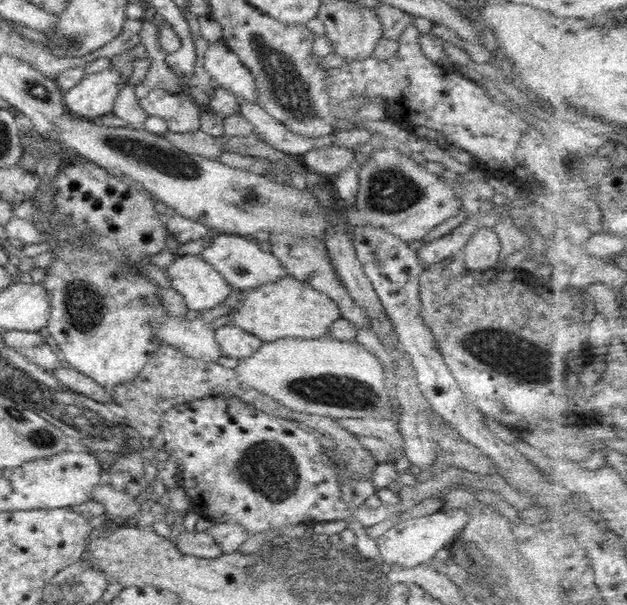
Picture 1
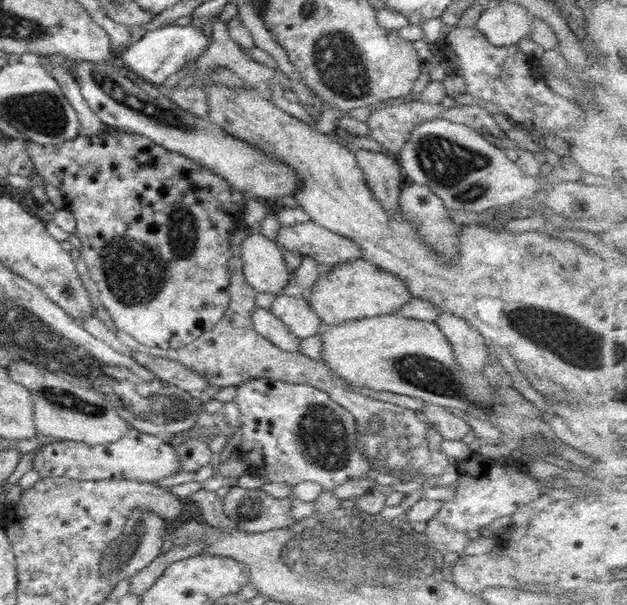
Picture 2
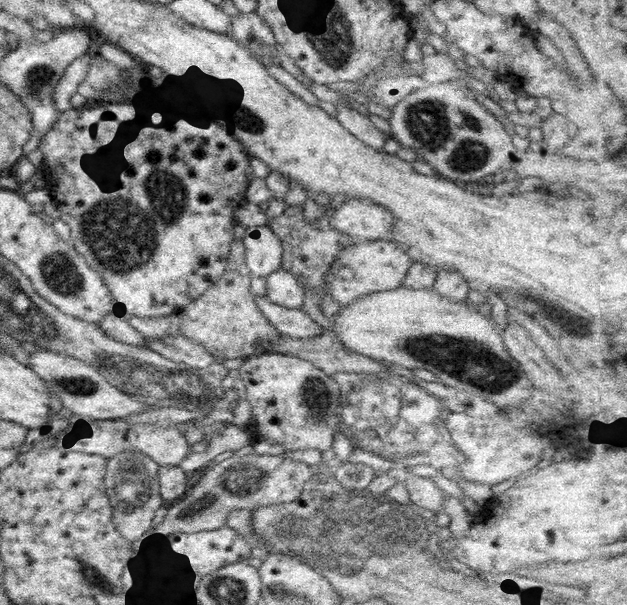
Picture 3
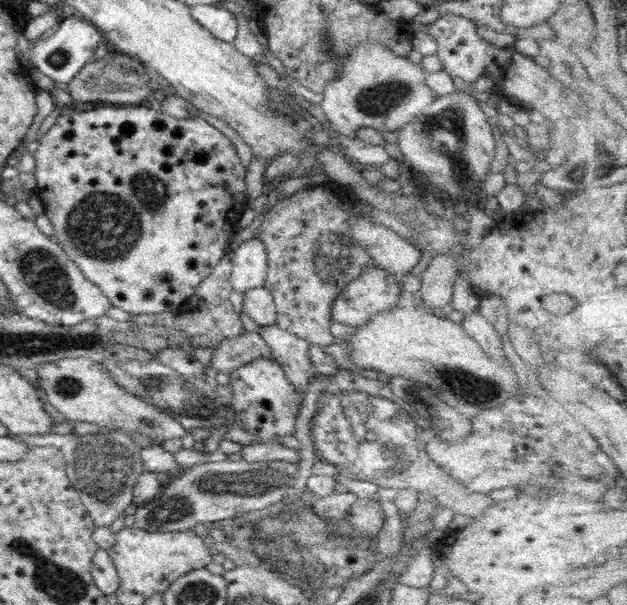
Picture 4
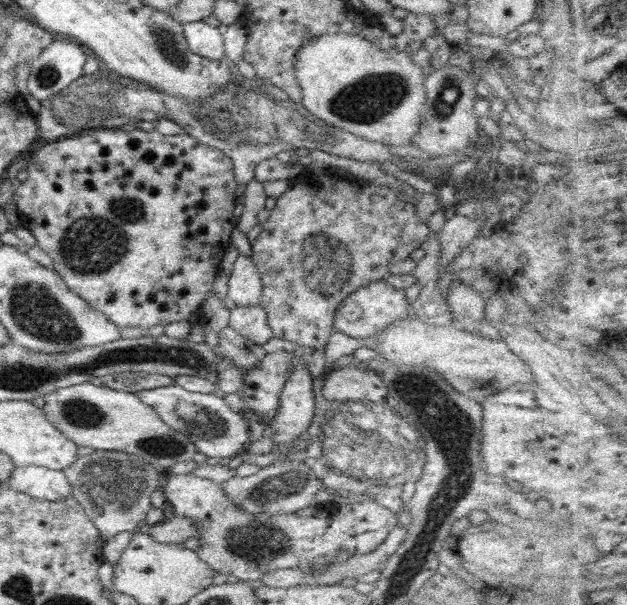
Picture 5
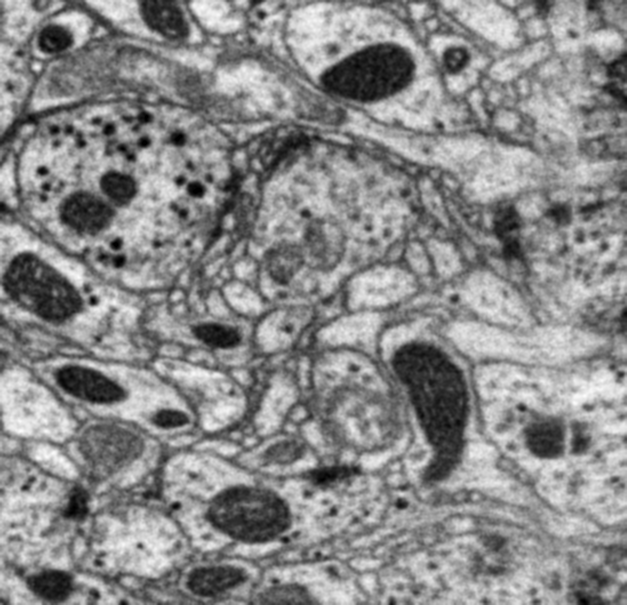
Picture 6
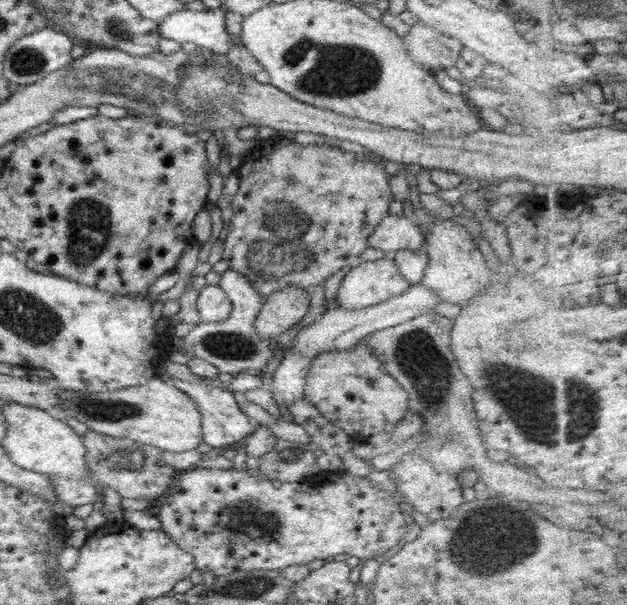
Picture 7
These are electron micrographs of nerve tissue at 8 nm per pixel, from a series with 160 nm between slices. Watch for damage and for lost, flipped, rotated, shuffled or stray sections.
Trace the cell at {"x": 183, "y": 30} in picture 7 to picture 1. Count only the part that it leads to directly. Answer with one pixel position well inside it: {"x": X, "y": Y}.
{"x": 95, "y": 97}

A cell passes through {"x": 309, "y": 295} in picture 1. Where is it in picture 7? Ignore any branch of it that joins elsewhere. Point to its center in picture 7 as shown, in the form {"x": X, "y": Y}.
{"x": 372, "y": 283}

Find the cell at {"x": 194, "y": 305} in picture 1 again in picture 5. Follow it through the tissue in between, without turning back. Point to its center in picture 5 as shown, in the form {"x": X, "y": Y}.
{"x": 245, "y": 285}

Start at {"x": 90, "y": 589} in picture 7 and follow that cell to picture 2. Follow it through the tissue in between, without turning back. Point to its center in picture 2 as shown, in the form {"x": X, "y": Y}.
{"x": 177, "y": 604}

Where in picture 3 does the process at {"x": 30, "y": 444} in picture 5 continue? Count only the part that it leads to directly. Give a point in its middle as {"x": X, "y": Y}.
{"x": 15, "y": 393}

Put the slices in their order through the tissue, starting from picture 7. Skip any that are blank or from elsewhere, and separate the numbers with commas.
7, 6, 5, 4, 3, 2, 1

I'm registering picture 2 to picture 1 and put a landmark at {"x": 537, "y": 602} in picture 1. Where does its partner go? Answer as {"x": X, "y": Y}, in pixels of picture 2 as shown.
{"x": 586, "y": 579}

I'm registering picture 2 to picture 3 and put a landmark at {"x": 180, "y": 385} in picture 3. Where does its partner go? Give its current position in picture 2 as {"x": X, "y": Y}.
{"x": 188, "y": 410}

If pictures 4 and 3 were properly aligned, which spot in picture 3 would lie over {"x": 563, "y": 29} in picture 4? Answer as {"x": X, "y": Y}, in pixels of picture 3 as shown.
{"x": 562, "y": 1}

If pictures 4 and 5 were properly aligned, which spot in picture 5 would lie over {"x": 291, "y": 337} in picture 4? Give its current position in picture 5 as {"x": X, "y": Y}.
{"x": 289, "y": 347}

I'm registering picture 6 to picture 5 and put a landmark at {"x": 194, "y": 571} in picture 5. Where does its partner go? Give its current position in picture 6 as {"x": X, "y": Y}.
{"x": 181, "y": 542}

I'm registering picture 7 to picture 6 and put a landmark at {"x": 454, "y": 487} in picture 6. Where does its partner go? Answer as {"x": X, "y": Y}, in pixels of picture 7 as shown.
{"x": 451, "y": 480}

